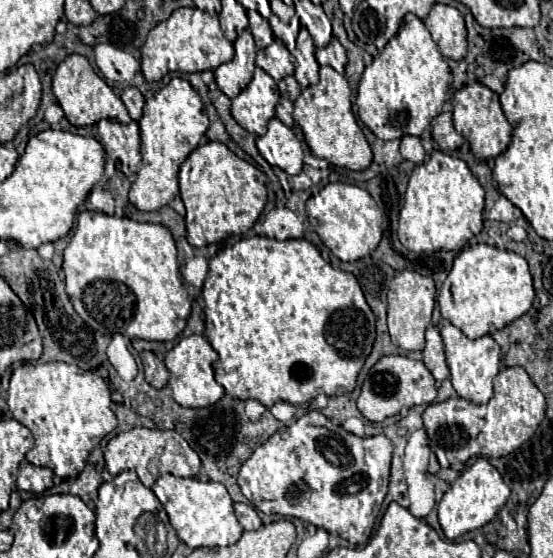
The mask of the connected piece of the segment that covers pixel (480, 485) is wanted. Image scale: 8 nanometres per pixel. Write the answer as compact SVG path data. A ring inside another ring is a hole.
M476 459L474 465L470 465L444 493L442 501L438 503L438 519L444 535L448 539L456 539L468 531L474 531L482 525L486 525L496 511L506 503L510 495L508 485L504 483L502 475L486 461L486 459Z

